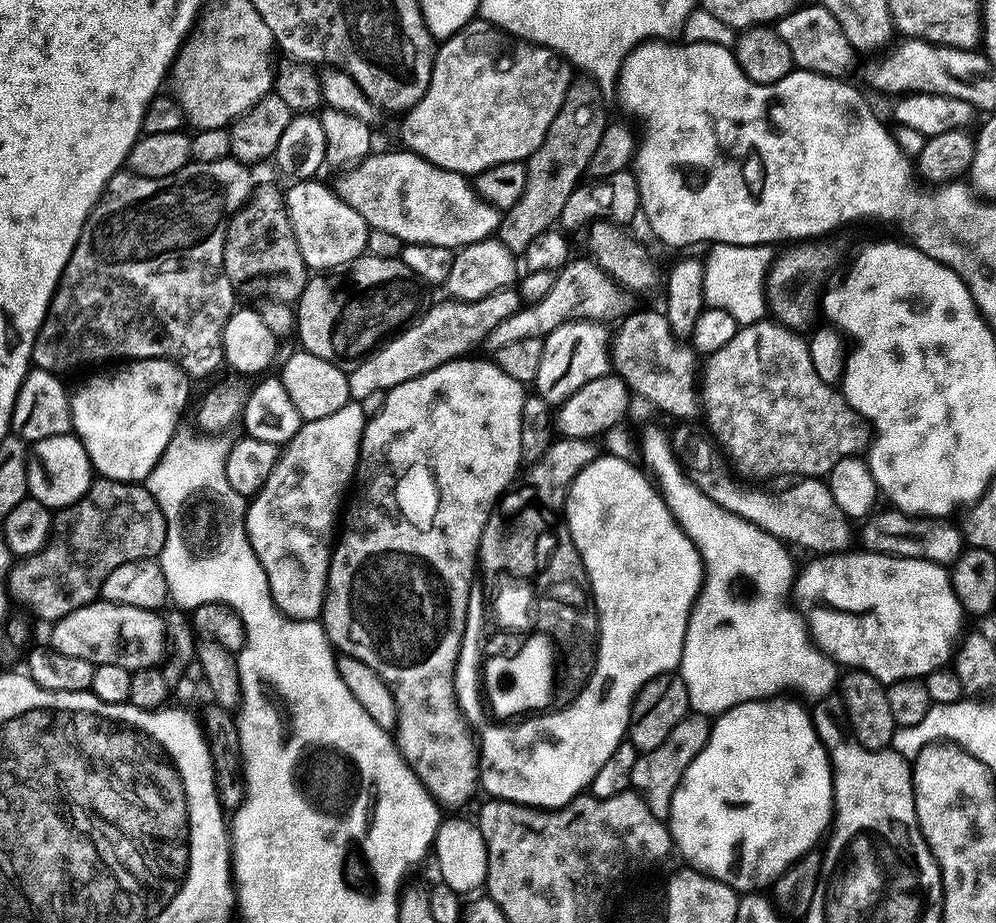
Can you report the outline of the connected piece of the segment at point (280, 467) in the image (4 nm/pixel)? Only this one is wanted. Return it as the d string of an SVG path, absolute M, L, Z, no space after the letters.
M349 402L342 406L342 410L334 410L334 414L326 418L303 421L298 434L294 434L294 438L279 453L270 478L251 497L246 508L248 540L268 579L272 603L294 620L316 620L324 611L324 590L328 586L328 563L332 561L334 533L346 493L360 463L360 440L364 436L366 423L364 407L363 403Z

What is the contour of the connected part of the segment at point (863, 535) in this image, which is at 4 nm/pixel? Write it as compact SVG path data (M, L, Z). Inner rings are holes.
M876 510L863 521L864 529L859 529L858 540L869 552L881 552L883 556L909 556L911 560L929 560L941 566L951 565L962 551L962 532L944 518L910 516L899 510Z

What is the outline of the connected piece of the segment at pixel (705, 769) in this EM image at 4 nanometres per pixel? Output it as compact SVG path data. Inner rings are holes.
M792 698L751 700L720 713L712 720L708 744L686 766L686 774L672 795L666 823L675 851L680 851L696 871L730 886L737 894L752 894L775 884L790 865L817 847L820 835L822 840L832 822L828 752L814 730L809 709L795 702L800 703Z

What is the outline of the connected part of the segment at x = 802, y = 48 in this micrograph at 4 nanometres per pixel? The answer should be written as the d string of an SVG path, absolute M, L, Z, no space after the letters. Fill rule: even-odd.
M823 6L797 7L788 16L783 16L775 25L774 30L780 35L782 42L786 42L792 55L793 65L805 73L829 78L844 78L856 64L858 52L847 40L834 14Z

